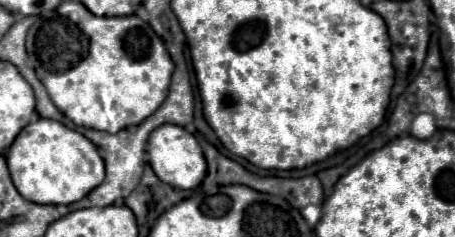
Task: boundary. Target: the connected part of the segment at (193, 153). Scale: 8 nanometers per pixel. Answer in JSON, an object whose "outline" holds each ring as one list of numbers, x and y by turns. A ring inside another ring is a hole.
{"outline":[[167,123,167,125,157,127,149,137,147,153,149,153,149,163,155,171,155,175,163,183,169,183,171,187,195,189,195,187,201,185,205,178,207,163,205,157,203,157,203,149,197,143,197,139,179,125,169,125]]}

